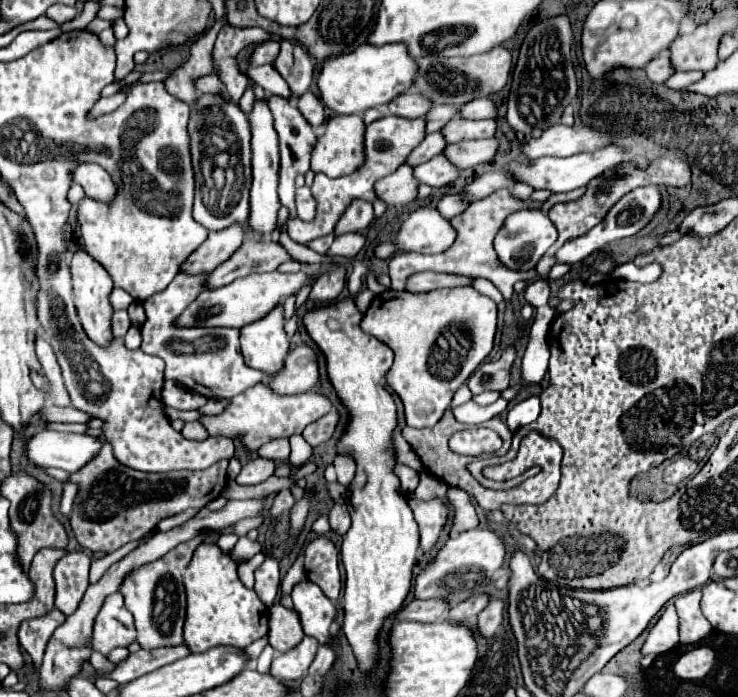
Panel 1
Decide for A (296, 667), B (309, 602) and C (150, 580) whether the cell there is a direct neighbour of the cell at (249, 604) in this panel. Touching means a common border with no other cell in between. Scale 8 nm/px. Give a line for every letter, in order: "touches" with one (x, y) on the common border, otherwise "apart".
A: apart
B: apart
C: touches (185, 593)

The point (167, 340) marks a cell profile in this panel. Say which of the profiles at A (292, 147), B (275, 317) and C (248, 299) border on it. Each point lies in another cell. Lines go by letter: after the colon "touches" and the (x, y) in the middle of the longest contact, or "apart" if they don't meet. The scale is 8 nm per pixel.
A: apart
B: touches (244, 357)
C: touches (199, 326)

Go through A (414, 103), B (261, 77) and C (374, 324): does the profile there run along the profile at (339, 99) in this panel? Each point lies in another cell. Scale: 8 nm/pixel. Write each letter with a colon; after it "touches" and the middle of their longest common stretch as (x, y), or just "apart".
A: touches (396, 96)
B: apart
C: apart

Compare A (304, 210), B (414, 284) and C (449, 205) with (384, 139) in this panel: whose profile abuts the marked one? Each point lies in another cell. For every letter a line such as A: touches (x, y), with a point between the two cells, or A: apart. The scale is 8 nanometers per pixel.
A: touches (315, 208)
B: apart
C: apart

